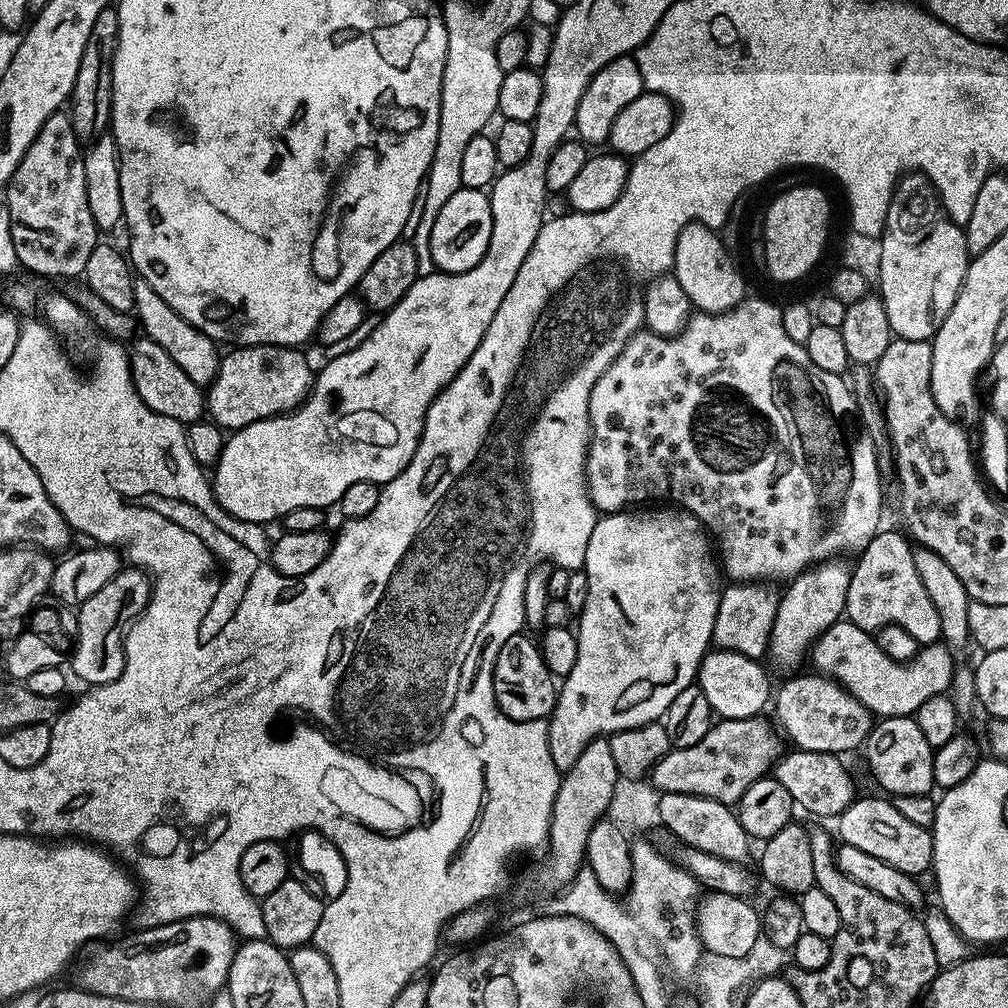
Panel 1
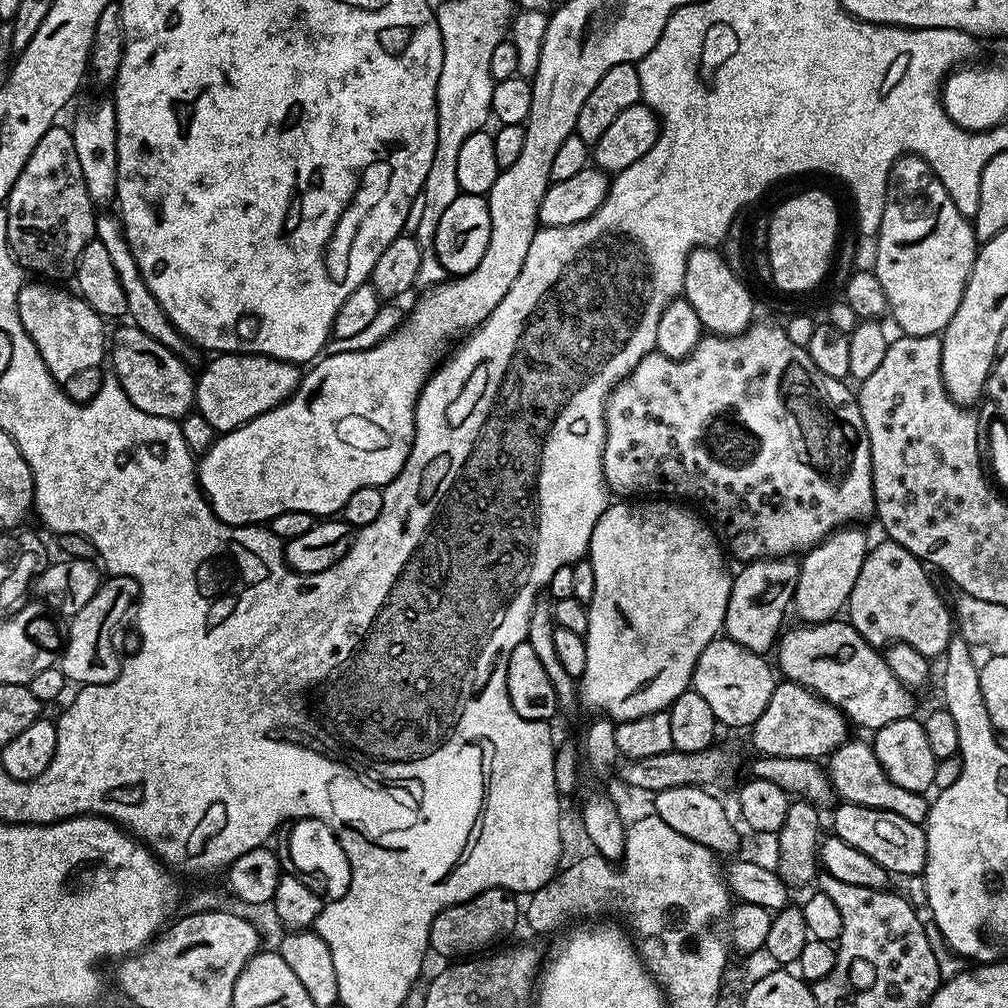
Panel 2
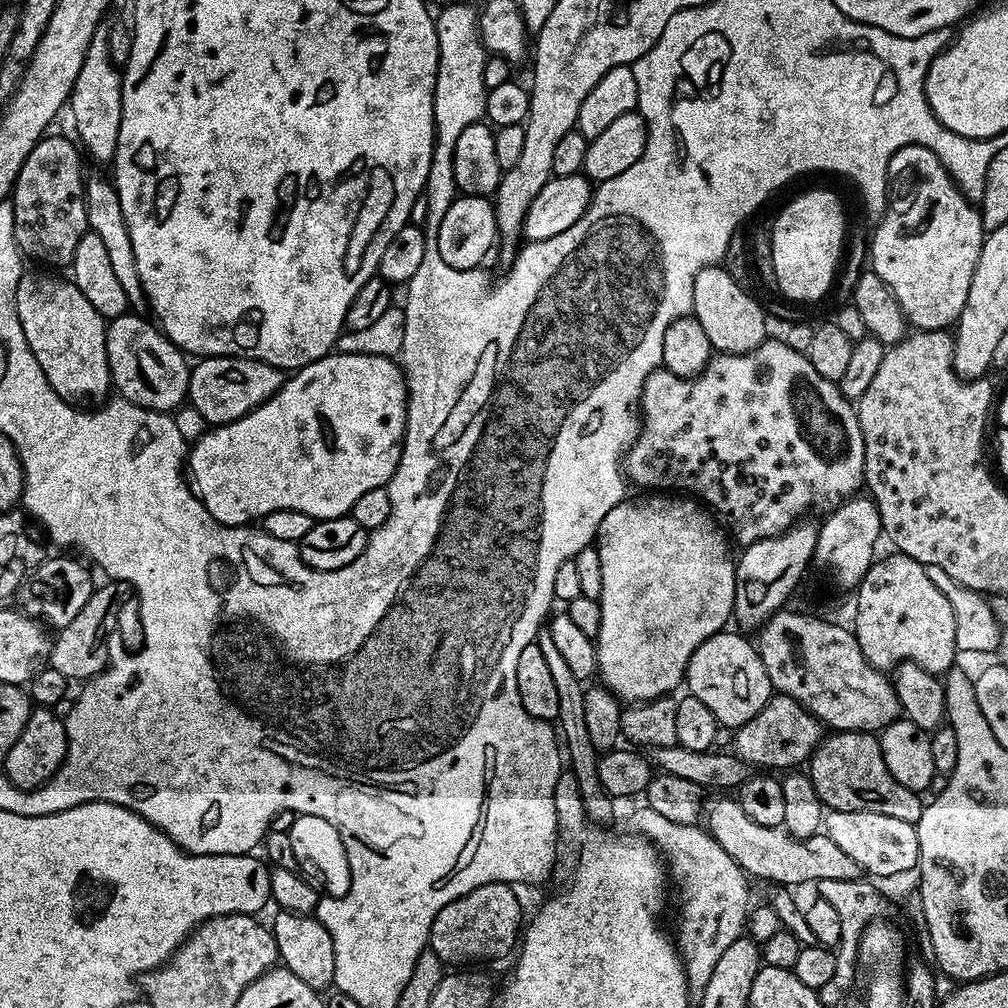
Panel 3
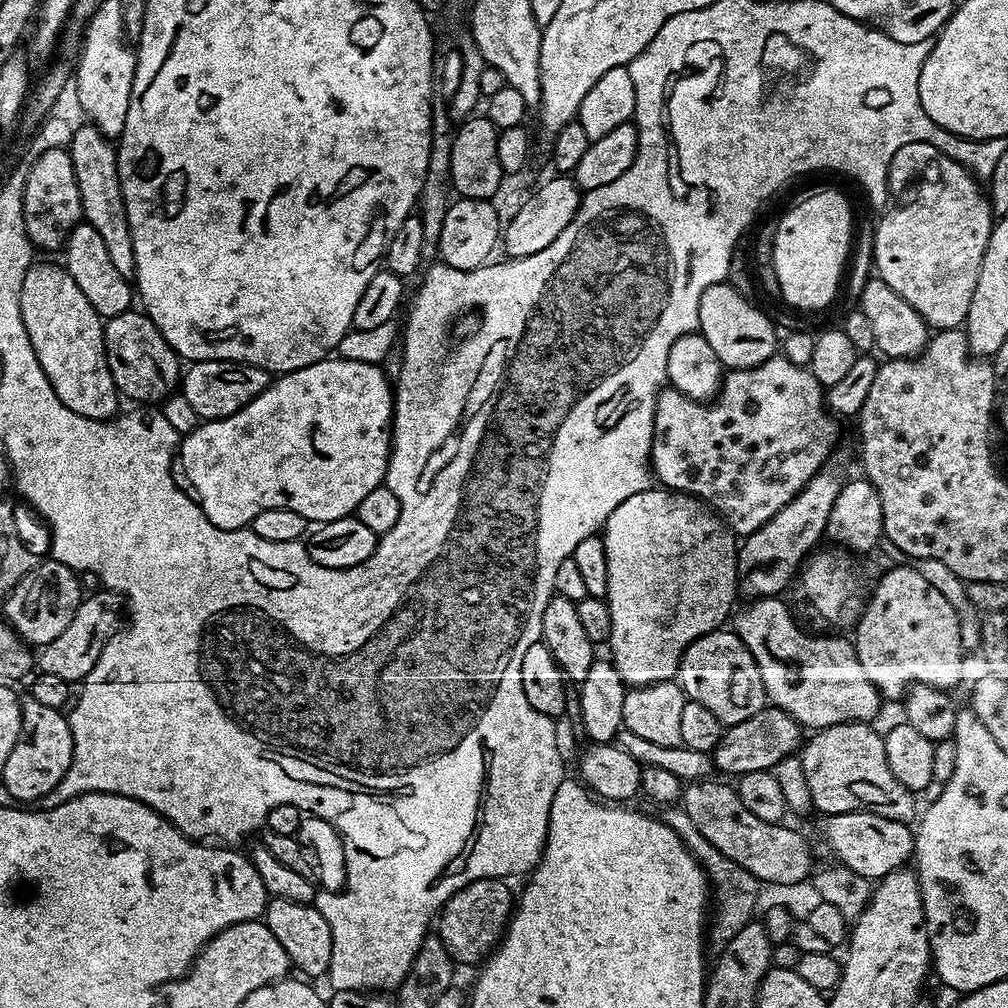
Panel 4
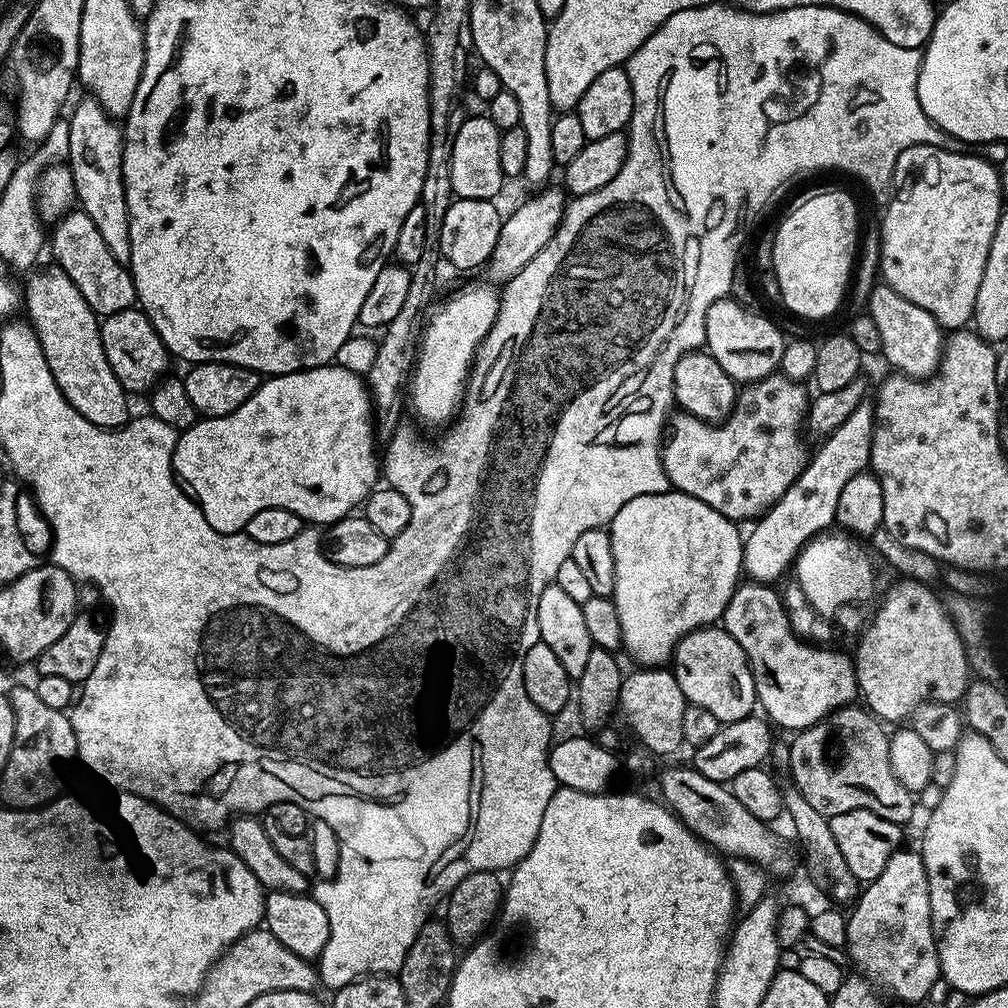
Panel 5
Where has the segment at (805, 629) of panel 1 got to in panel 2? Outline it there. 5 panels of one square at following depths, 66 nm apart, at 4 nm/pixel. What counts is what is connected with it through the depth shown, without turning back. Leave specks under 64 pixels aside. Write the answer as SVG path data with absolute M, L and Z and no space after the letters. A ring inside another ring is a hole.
M845 526L838 529L817 544L815 548L803 553L799 561L800 573L798 574L798 586L796 587L796 598L794 601L794 612L801 616L804 624L825 624L828 620L837 619L845 611L850 590L854 590L854 582L858 582L858 574L862 570L862 562L868 557L870 541L860 526Z

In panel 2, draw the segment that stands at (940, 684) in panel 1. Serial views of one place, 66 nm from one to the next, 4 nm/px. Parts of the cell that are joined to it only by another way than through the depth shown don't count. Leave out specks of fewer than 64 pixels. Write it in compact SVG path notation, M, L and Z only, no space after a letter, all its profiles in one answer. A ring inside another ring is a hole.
M837 618L825 624L799 627L789 627L779 637L774 649L775 667L785 681L809 688L843 712L855 727L857 724L860 728L875 730L890 722L909 719L915 713L912 712L916 708L912 701L913 693L894 678L883 655L866 642L866 638L862 638L847 619Z

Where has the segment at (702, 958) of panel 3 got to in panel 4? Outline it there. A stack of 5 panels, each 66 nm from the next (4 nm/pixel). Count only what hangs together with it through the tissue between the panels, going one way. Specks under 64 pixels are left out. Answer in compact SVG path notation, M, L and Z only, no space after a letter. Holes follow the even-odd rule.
M682 810L665 812L668 813L663 813L664 823L669 824L682 838L682 842L692 851L693 861L703 866L711 891L714 893L715 903L716 900L720 903L720 917L716 921L713 919L710 924L711 943L713 940L716 946L726 945L730 942L730 938L734 938L734 934L738 934L738 930L742 930L742 926L753 923L754 898L758 881L745 868L738 866L738 862L726 858L726 854L722 854L722 850L718 850L710 842L706 842L706 838L702 838L702 834L698 834L694 822L690 822L690 818Z

